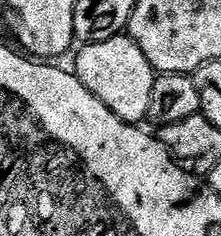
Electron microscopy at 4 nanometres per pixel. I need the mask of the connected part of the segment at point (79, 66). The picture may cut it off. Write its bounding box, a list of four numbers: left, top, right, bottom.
[74,35,158,126]

